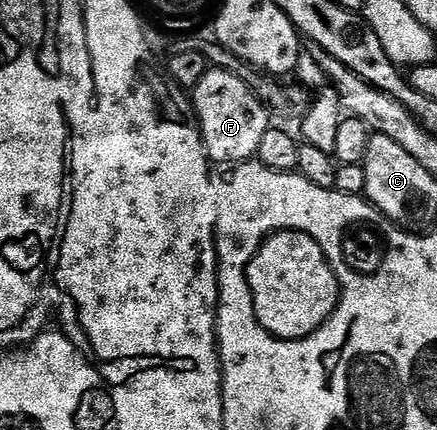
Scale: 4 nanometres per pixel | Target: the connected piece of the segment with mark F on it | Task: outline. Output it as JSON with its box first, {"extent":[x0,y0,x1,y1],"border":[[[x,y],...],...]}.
{"extent":[193,69,272,164],"border":[[[208,69],[207,74],[201,76],[201,84],[195,86],[193,97],[194,117],[197,119],[199,133],[203,136],[208,159],[212,163],[242,164],[252,161],[258,155],[261,139],[272,125],[272,115],[259,99],[258,93],[241,81],[233,70]]]}

